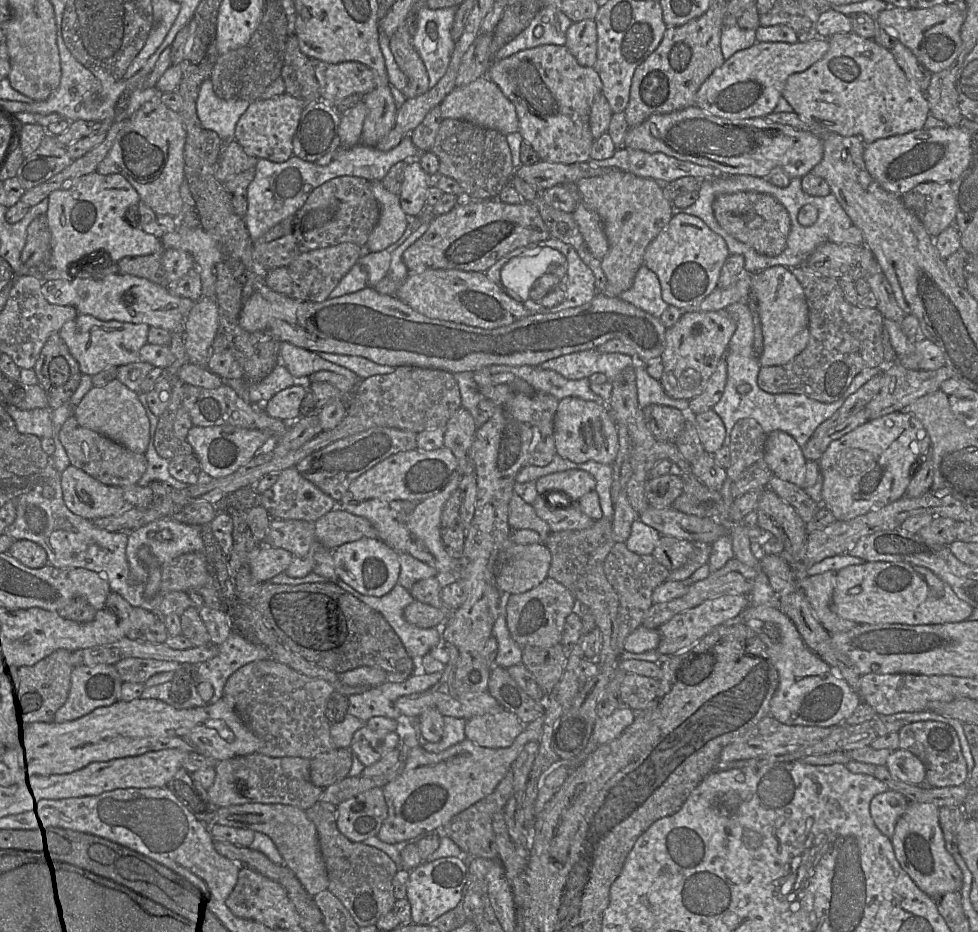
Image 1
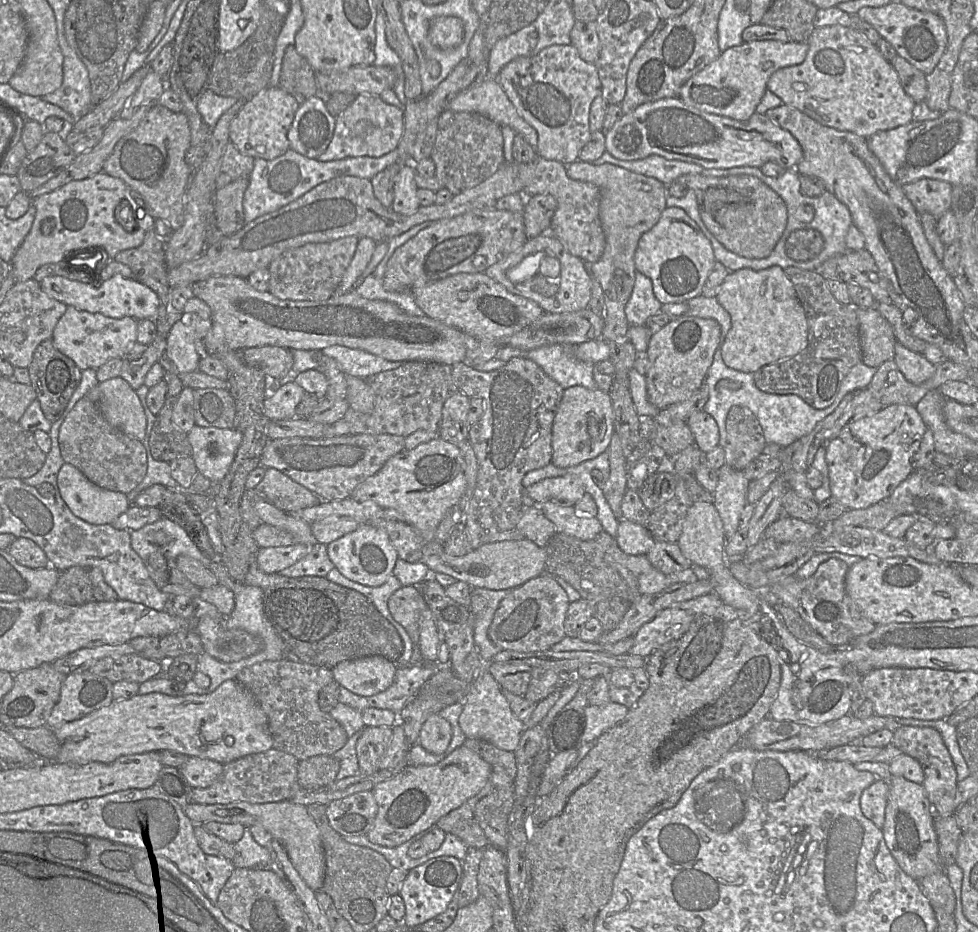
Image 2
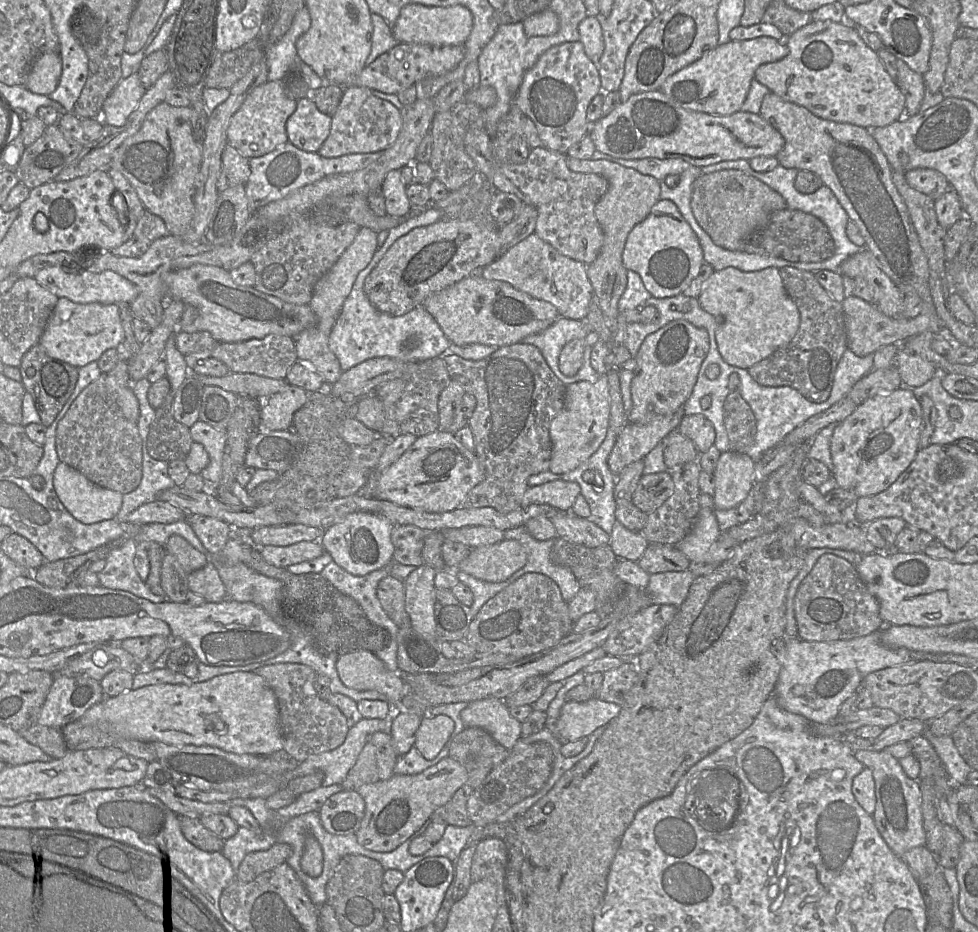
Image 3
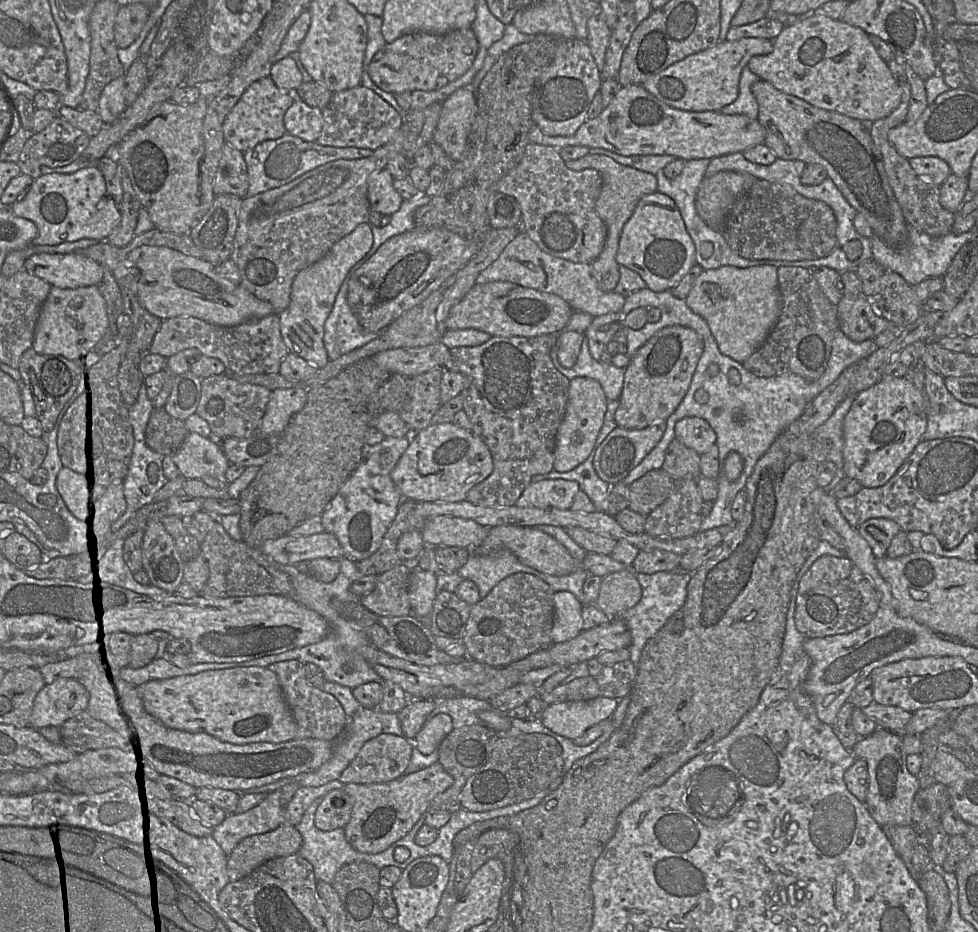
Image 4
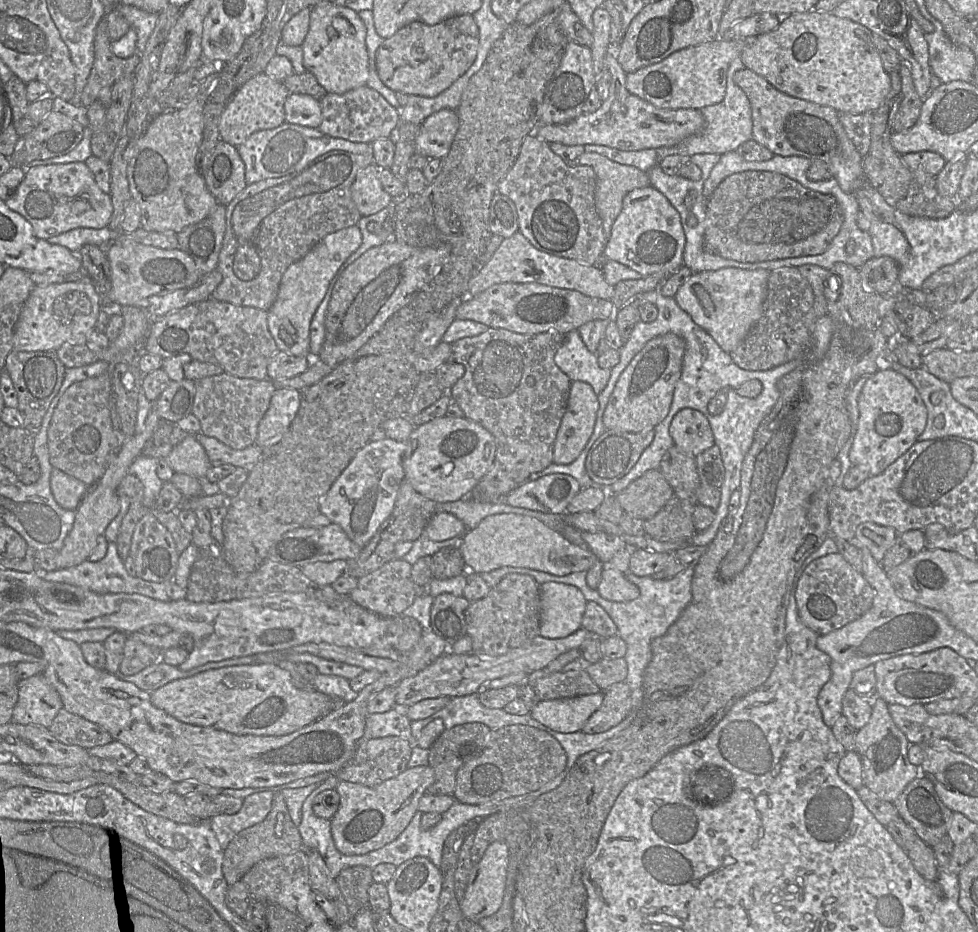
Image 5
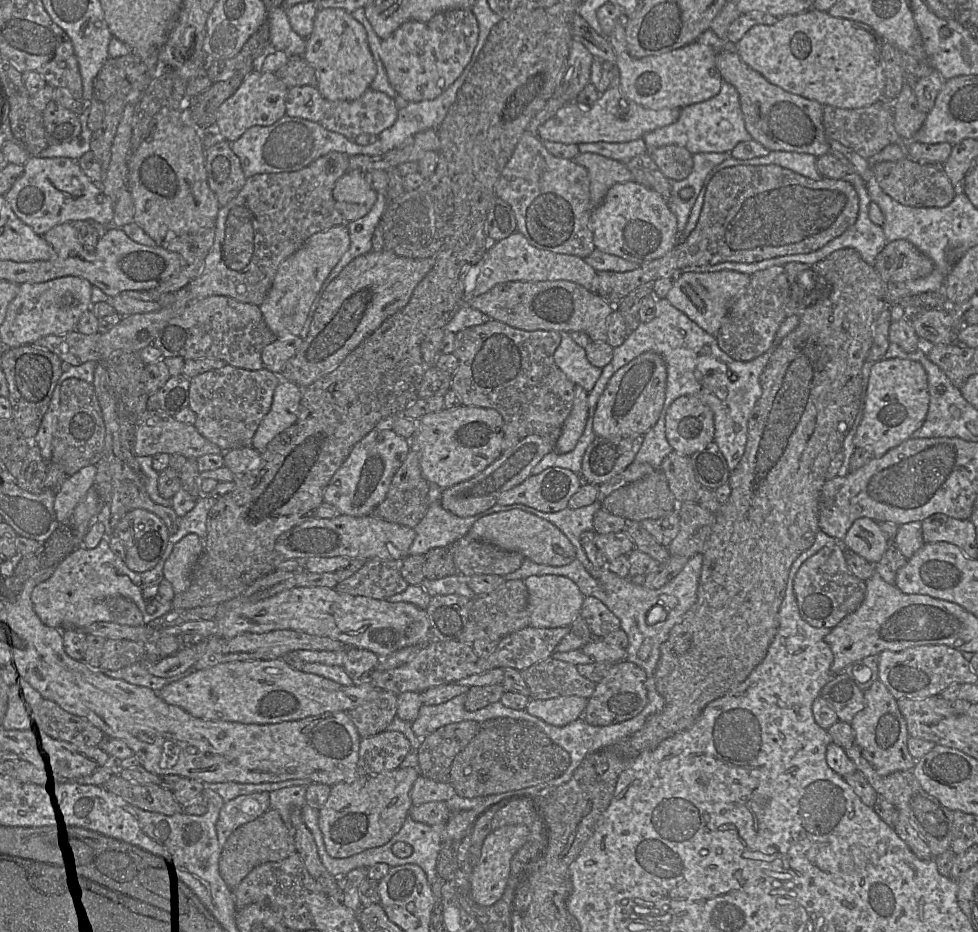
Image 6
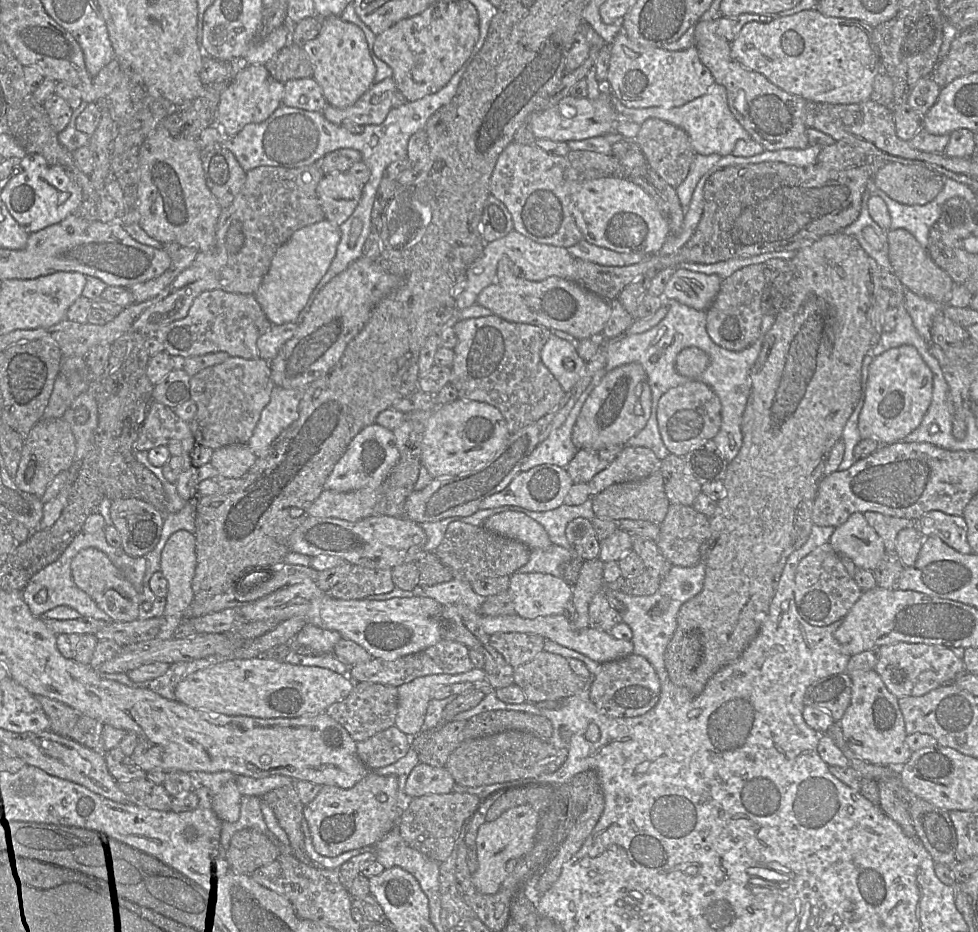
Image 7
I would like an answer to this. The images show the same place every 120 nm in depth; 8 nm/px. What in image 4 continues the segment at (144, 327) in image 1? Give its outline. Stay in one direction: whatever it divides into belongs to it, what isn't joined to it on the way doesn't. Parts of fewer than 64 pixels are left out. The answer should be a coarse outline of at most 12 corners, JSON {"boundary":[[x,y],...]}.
{"boundary":[[98,286],[51,287],[32,349],[78,362],[108,328]]}

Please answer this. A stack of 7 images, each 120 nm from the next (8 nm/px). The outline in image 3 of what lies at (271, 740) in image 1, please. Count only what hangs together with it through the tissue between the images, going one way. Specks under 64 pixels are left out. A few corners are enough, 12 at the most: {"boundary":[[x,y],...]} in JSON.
{"boundary":[[300,663],[254,671],[275,693],[283,749],[298,762],[349,731]]}

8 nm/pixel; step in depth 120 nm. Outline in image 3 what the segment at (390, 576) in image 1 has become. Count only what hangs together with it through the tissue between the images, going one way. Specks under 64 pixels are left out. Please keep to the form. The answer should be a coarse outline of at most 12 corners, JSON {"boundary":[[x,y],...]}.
{"boundary":[[355,512],[324,530],[339,567],[363,576],[393,559],[393,526]]}

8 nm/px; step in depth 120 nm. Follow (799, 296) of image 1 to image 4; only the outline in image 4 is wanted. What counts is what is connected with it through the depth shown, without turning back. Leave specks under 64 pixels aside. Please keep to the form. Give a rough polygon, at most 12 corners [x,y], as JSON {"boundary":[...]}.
{"boundary":[[777,268],[704,270],[685,302],[742,364],[779,318]]}

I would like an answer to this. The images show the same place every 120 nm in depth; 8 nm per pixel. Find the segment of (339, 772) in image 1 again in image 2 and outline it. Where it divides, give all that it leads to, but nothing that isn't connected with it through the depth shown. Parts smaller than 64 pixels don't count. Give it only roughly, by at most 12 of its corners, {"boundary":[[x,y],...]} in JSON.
{"boundary":[[333,755],[299,760],[301,787],[316,789],[336,780]]}

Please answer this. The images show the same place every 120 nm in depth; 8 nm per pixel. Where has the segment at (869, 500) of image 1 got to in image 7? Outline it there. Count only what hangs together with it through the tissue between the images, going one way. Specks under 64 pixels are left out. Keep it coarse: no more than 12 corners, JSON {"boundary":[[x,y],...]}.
{"boundary":[[912,345],[874,357],[861,439],[902,441],[931,402],[932,371]]}

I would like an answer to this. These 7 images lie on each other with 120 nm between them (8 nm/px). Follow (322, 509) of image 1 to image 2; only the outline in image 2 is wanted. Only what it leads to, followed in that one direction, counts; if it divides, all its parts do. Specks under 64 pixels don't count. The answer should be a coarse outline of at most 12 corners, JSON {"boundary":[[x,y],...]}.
{"boundary":[[266,468],[255,490],[295,513],[322,502],[306,487]]}

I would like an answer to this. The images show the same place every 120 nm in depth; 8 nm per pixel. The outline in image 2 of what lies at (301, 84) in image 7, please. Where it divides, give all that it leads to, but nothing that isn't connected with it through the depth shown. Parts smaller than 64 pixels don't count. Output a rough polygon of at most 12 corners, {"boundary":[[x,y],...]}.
{"boundary":[[321,93],[303,102],[288,130],[290,148],[317,159],[336,117]]}

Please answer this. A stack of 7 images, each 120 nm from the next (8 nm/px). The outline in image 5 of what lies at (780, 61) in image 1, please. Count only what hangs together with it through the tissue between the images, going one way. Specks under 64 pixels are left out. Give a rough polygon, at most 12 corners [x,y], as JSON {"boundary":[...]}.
{"boundary":[[750,39],[672,53],[626,76],[661,109],[720,103]]}

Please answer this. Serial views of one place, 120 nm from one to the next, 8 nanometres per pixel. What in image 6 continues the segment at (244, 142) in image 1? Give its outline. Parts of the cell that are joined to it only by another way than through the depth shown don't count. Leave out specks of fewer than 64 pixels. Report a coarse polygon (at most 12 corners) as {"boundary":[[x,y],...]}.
{"boundary":[[253,70],[217,111],[232,143],[286,115],[288,87]]}

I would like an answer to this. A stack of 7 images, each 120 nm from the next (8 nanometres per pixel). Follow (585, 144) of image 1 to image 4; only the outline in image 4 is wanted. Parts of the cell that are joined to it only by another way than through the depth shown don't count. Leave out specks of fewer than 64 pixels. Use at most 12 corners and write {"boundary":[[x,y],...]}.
{"boundary":[[563,41],[535,82],[535,125],[570,136],[603,78],[589,45]]}

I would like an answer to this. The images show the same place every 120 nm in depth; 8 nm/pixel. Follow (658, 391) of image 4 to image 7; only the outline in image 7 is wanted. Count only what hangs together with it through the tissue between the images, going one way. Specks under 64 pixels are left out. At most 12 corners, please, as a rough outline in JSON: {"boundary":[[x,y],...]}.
{"boundary":[[638,363],[607,373],[572,430],[577,449],[627,446],[651,415]]}

